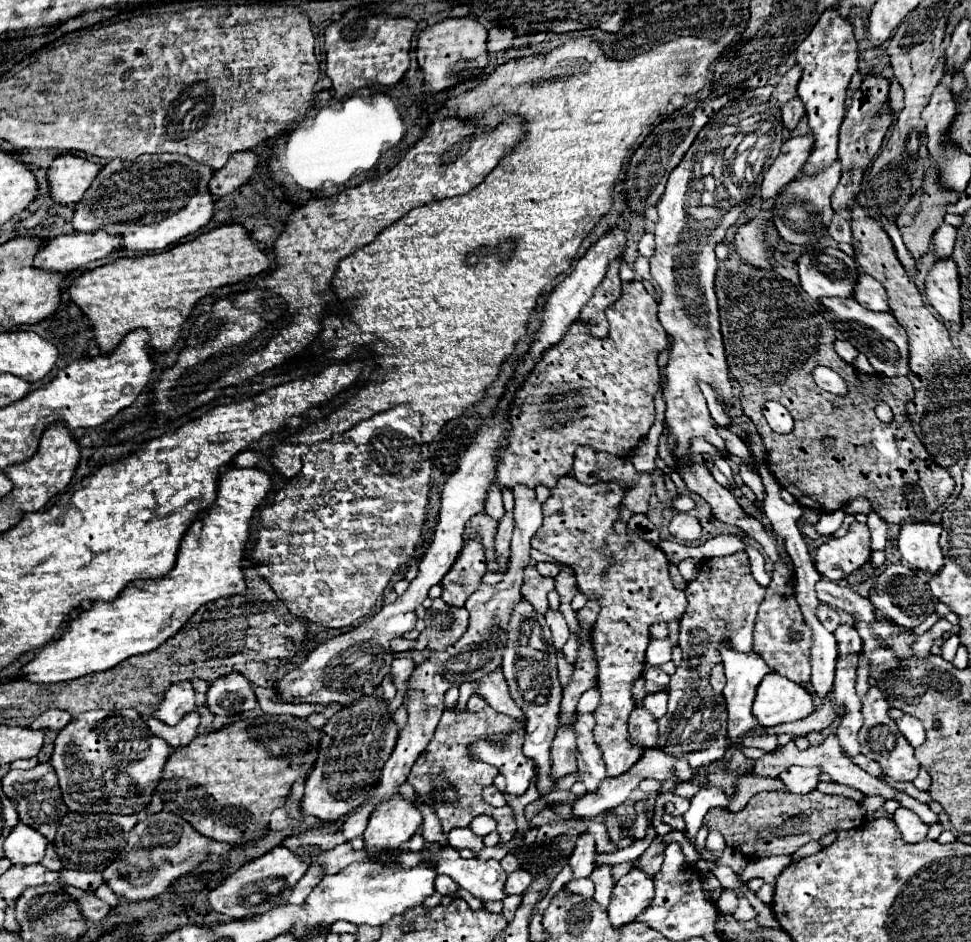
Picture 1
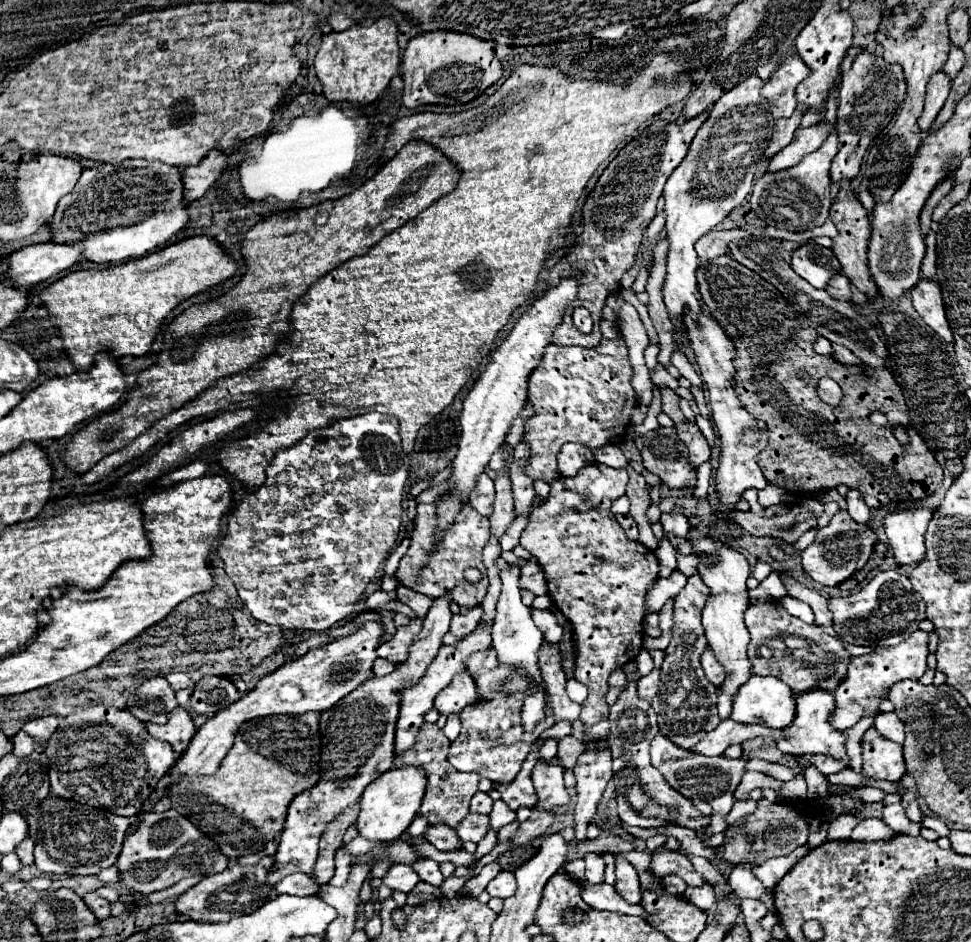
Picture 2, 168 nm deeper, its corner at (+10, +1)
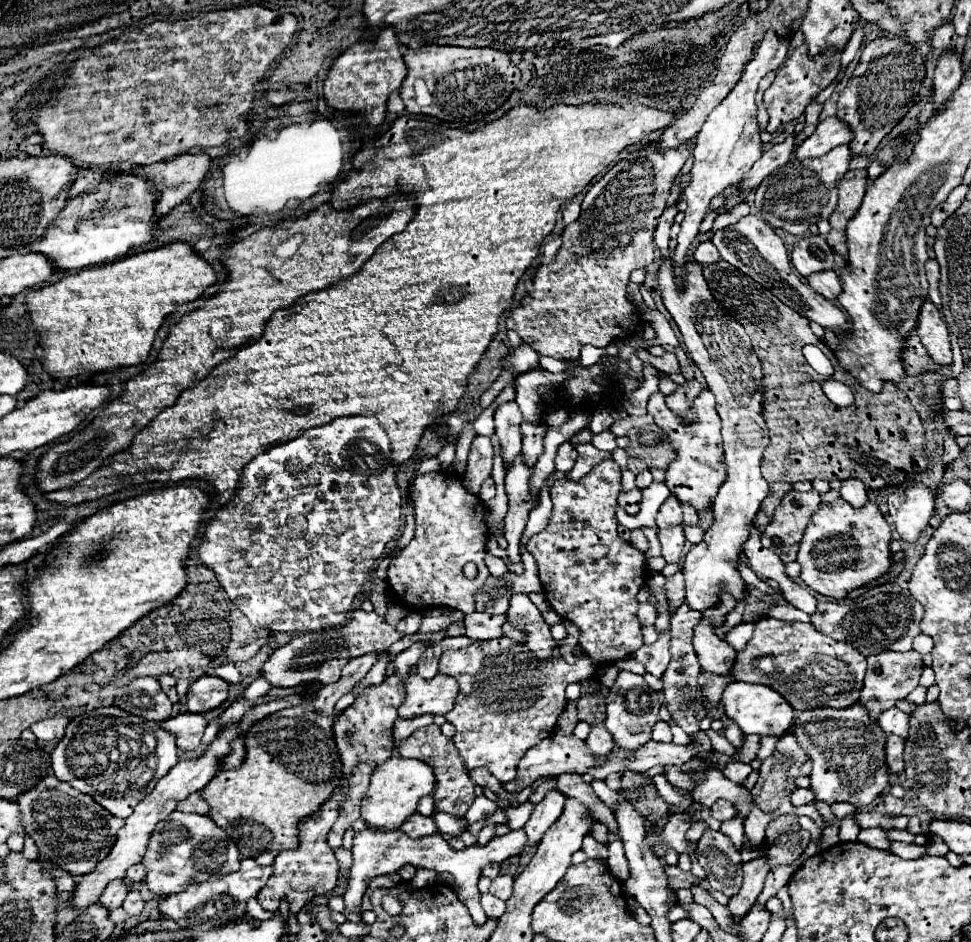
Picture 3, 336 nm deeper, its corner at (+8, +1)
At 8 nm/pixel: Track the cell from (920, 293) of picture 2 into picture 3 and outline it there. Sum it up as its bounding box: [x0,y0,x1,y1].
[917,300,953,366]

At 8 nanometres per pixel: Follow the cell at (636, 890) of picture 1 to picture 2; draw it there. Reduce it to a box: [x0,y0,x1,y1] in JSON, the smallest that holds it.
[615,858,641,904]

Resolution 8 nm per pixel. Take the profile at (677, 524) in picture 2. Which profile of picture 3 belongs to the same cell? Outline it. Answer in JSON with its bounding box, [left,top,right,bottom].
[655,494,683,528]

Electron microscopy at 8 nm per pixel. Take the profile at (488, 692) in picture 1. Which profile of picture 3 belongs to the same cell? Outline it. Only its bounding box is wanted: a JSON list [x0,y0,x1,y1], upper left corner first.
[399,674,459,718]

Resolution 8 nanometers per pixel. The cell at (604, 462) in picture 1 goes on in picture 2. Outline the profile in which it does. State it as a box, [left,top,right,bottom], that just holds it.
[557,444,595,476]

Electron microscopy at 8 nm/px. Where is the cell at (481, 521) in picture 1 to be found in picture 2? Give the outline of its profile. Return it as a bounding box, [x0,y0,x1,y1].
[397,504,489,606]

